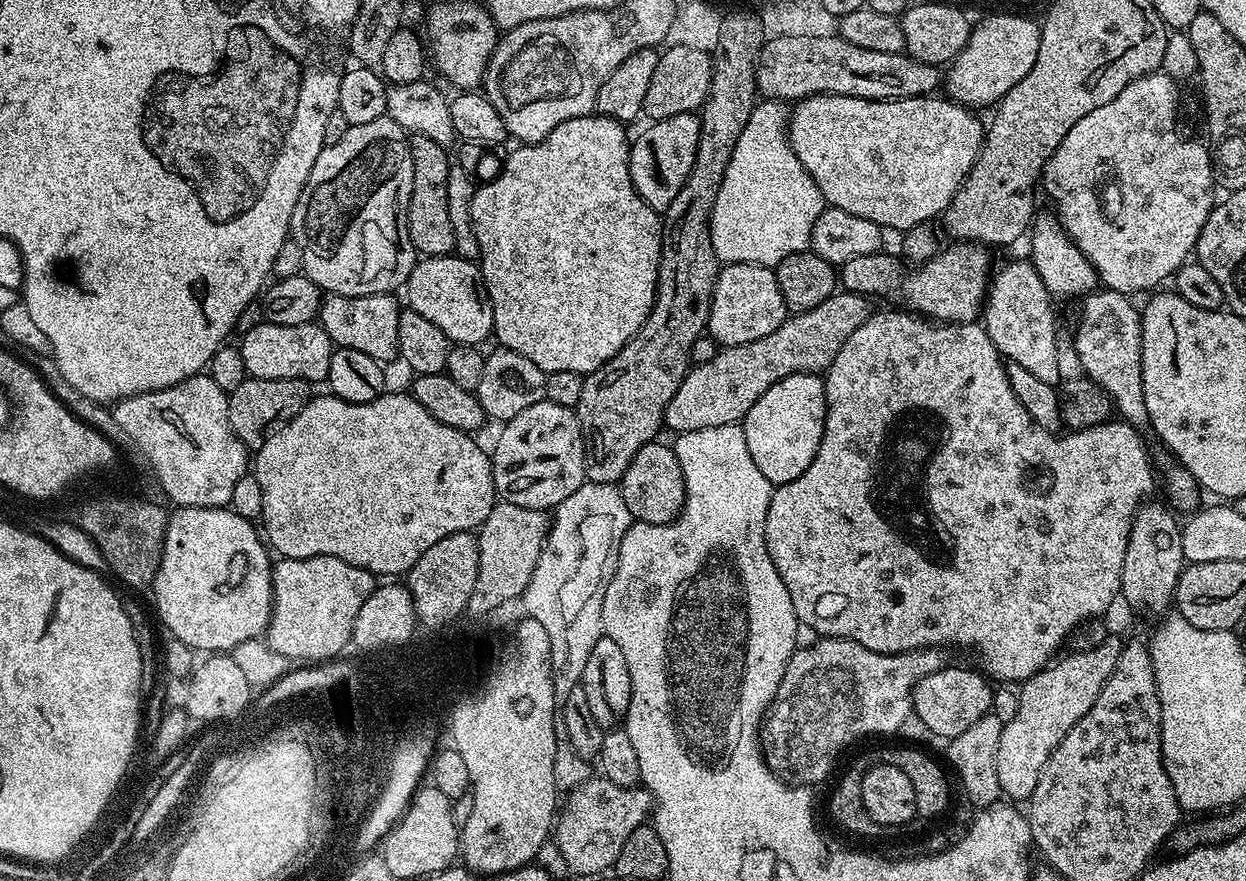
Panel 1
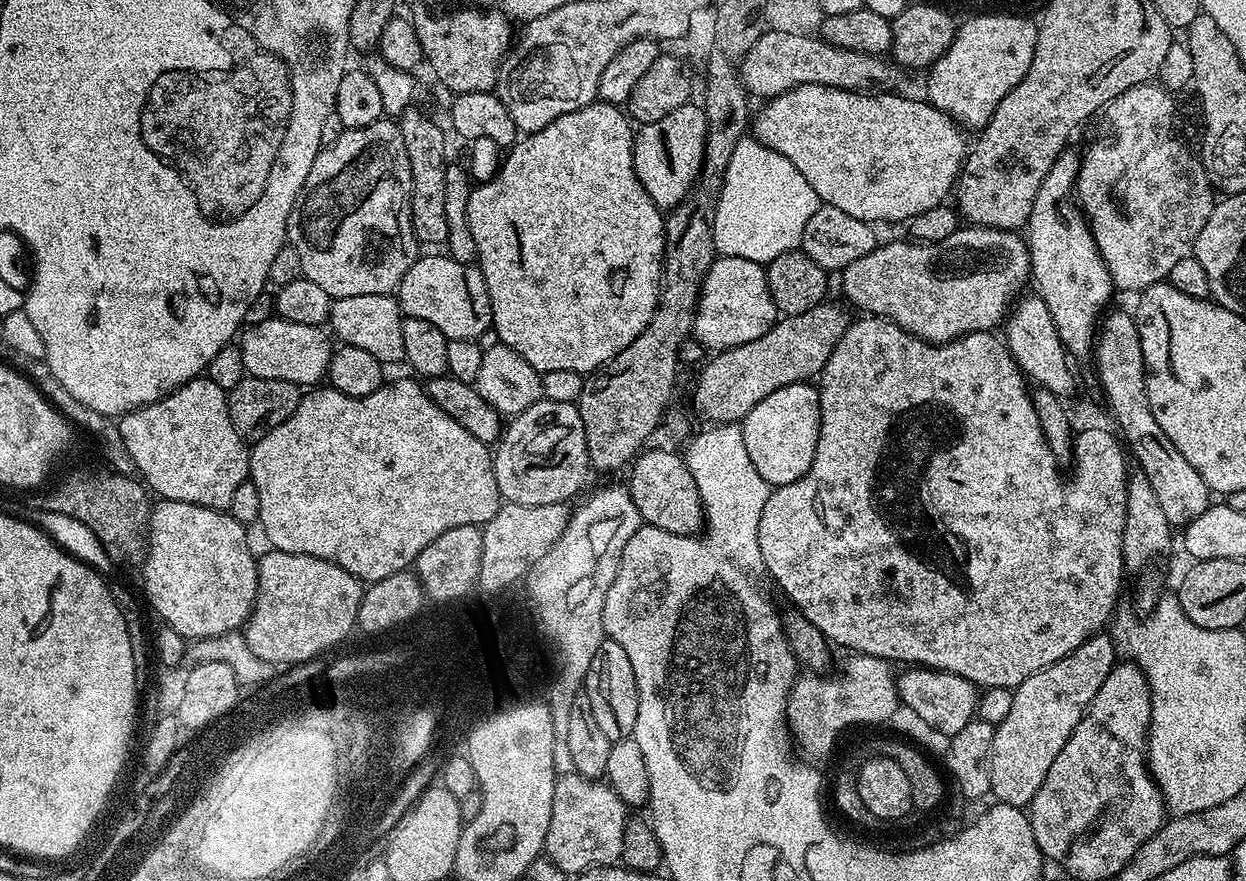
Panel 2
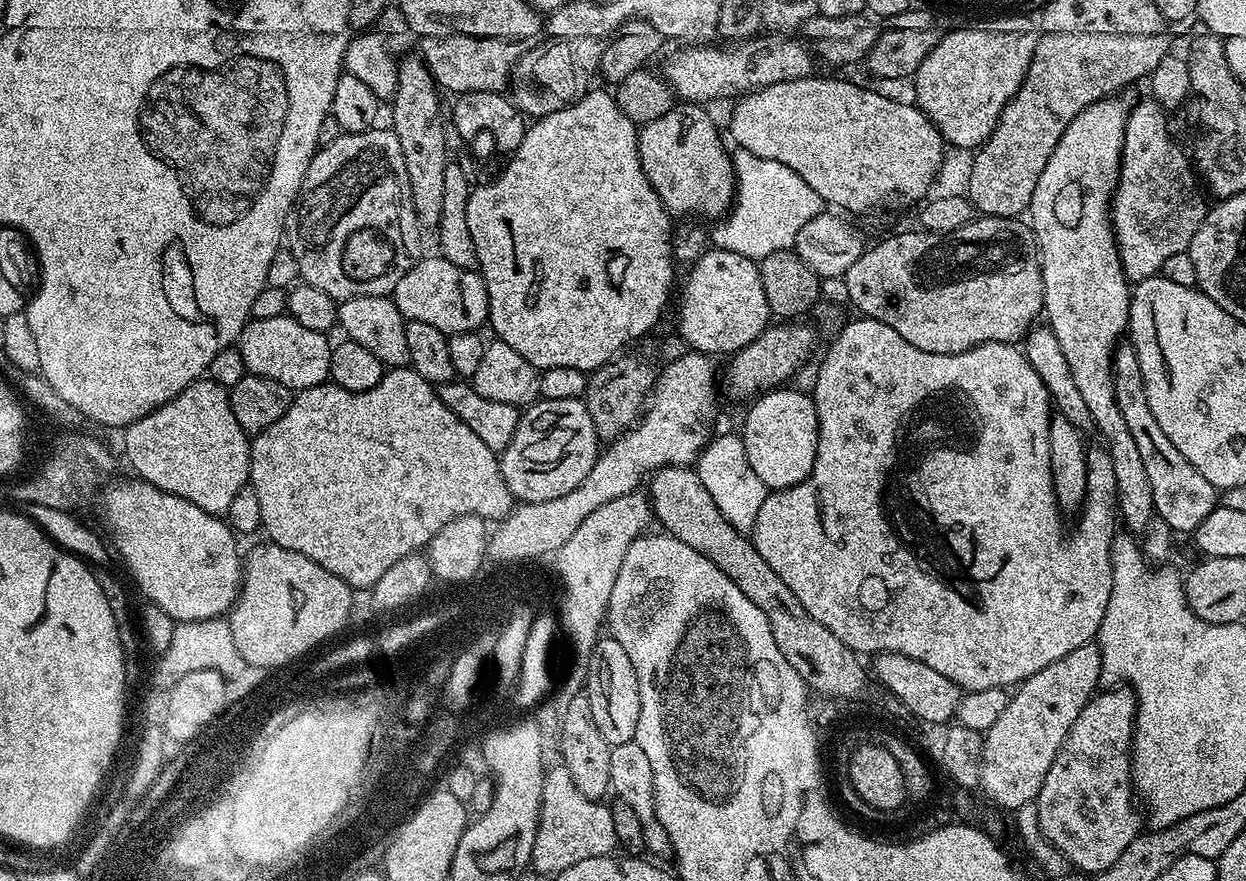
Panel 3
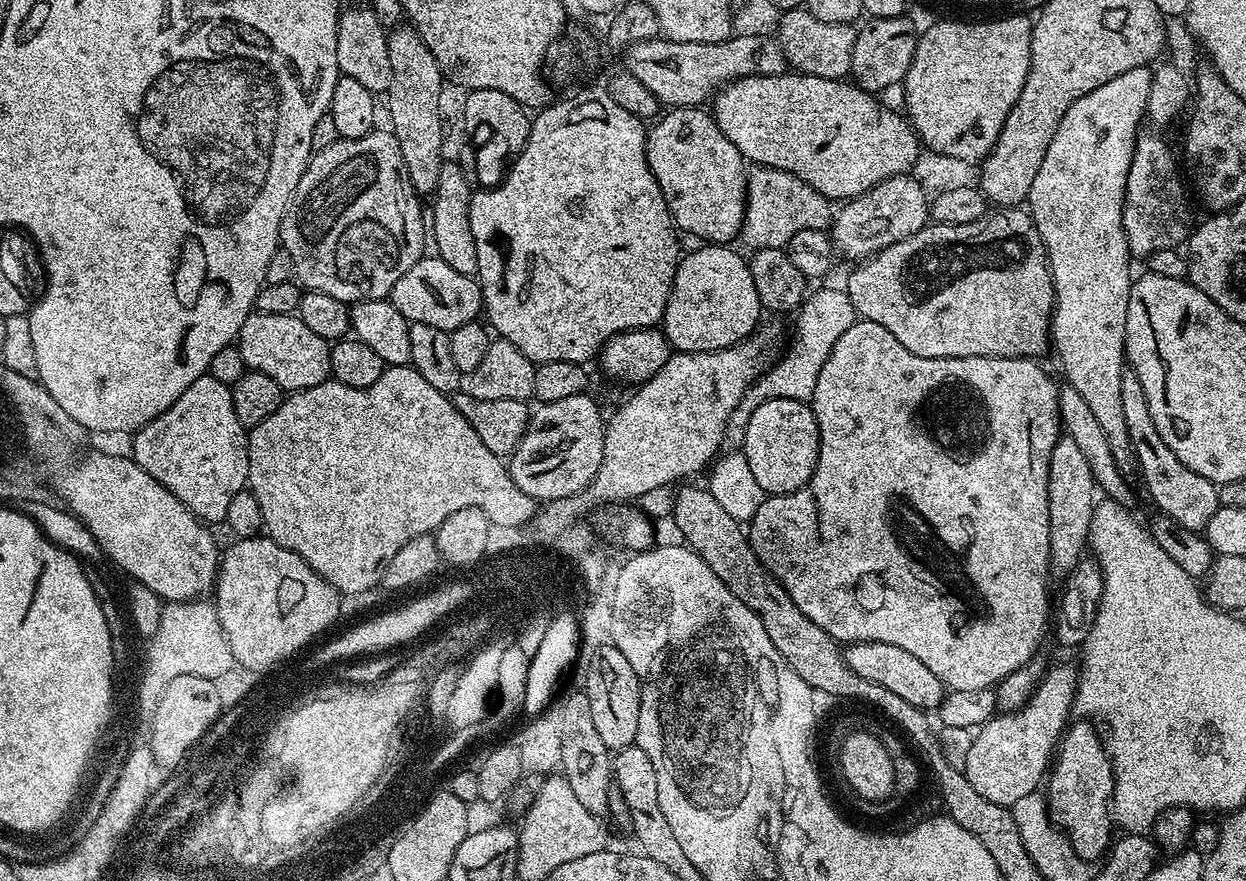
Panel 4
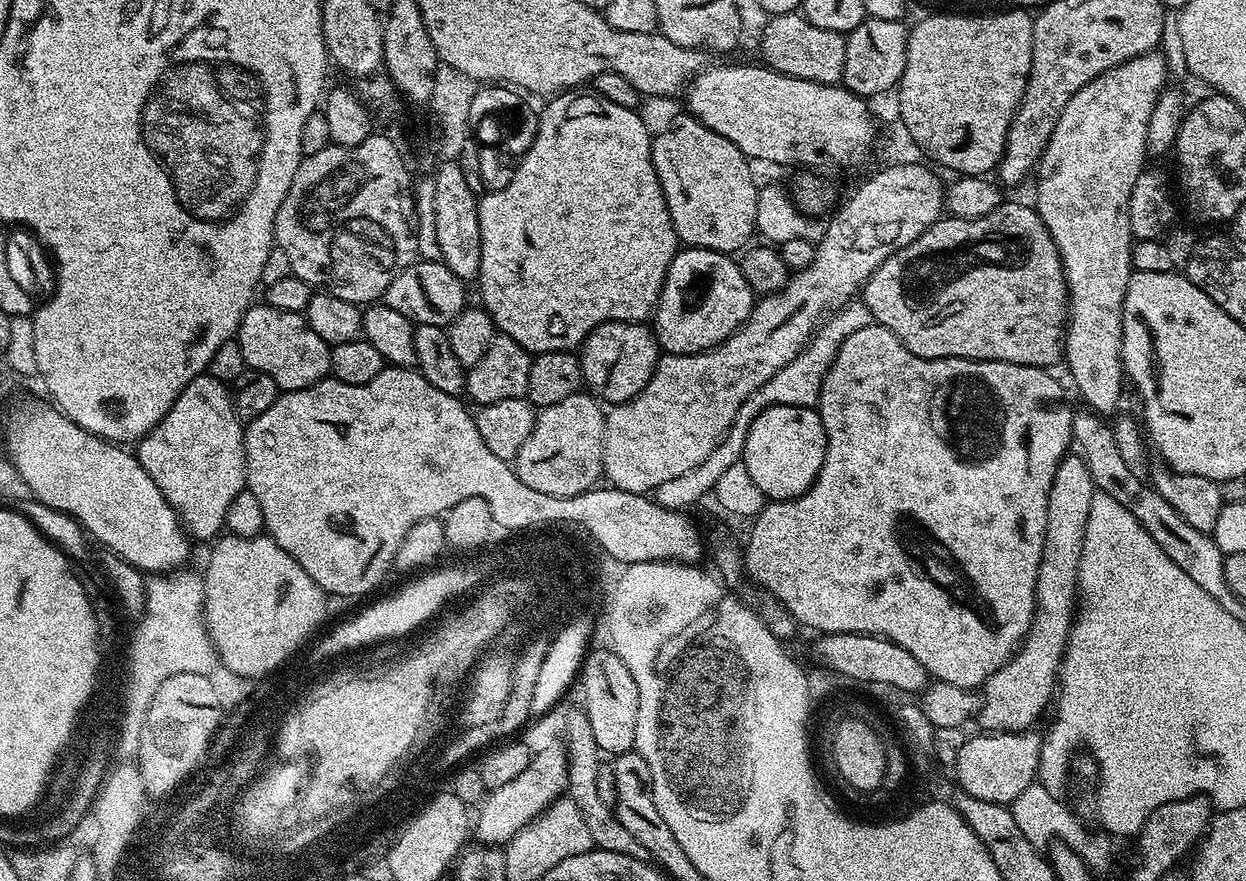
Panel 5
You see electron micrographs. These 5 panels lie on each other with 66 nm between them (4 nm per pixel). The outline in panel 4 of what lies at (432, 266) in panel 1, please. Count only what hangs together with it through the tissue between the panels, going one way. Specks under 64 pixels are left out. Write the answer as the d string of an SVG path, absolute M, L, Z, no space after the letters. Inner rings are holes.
M435 254L425 255L417 264L410 266L410 270L406 270L406 274L402 274L398 282L394 282L390 299L398 314L406 317L409 324L426 322L426 326L438 326L438 330L449 334L458 326L473 323L482 312L479 283L471 276L458 274L458 270L446 266L446 262L442 262Z

